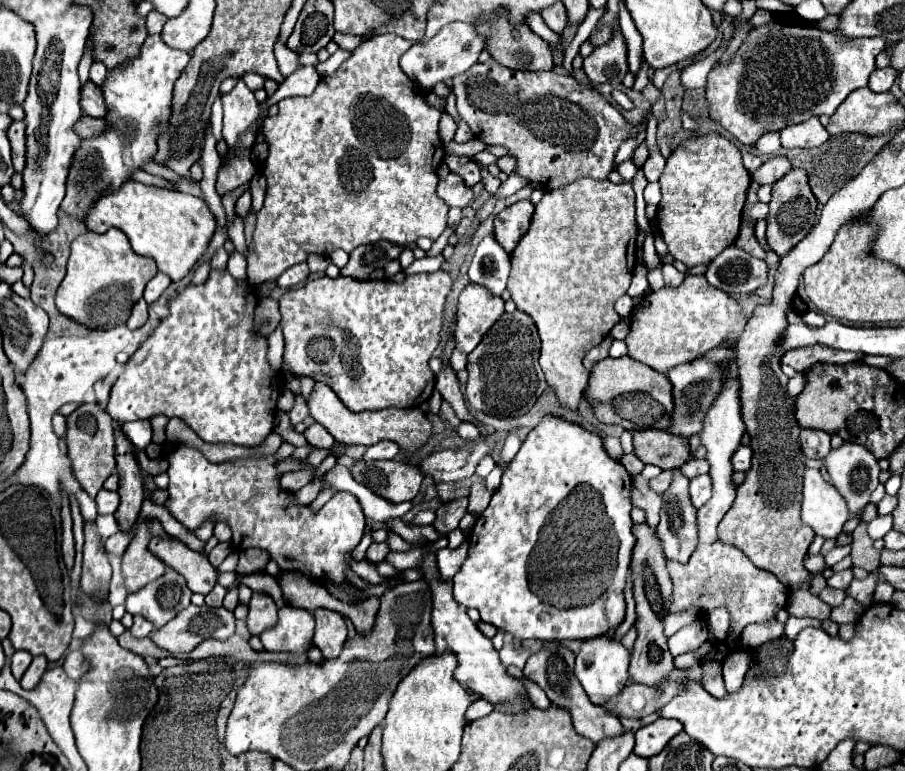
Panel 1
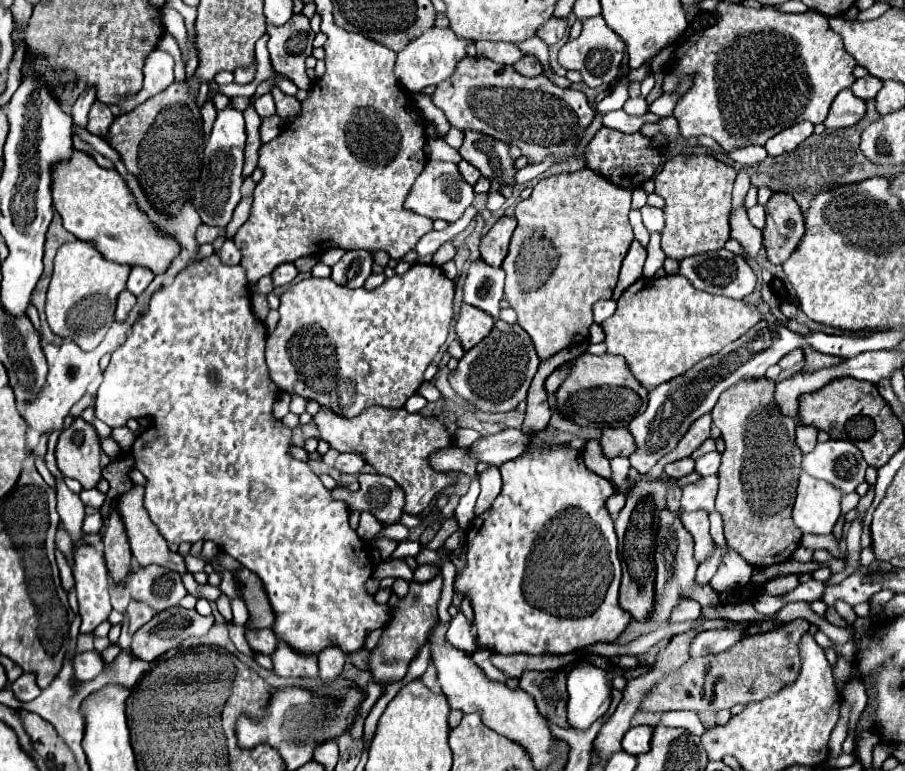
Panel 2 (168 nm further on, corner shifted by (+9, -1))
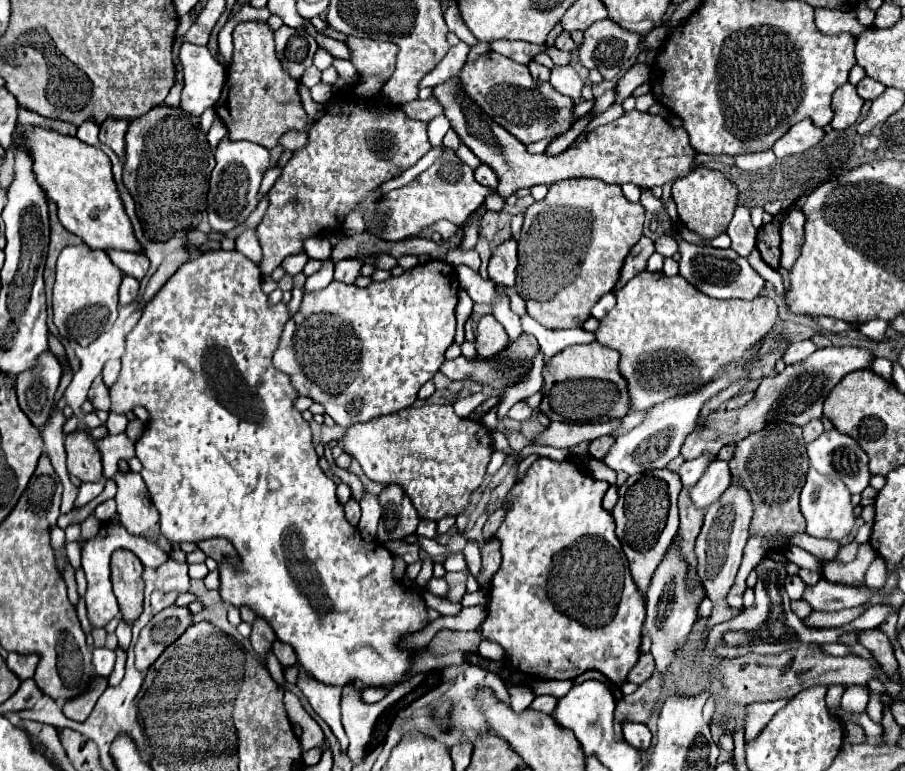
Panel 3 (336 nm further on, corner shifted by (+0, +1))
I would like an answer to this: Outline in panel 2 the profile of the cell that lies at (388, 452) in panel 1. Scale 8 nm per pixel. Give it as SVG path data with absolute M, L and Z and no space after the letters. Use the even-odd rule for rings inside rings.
M341 453L335 461L335 469L341 473L359 473L365 467L365 459L355 453Z

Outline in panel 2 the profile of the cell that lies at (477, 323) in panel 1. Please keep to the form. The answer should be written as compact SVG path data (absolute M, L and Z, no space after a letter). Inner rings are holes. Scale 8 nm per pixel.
M463 303L457 323L455 323L455 333L463 349L469 351L473 345L477 345L491 331L493 323L495 321L491 319L491 315L487 315L485 311L479 311L477 307Z

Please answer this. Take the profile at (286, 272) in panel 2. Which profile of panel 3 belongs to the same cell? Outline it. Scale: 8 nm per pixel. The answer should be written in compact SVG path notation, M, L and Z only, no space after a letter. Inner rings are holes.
M300 251L300 253L292 255L292 257L286 257L286 259L282 261L282 267L286 269L288 275L296 275L296 273L300 273L300 271L304 269L306 263L308 263L308 255L306 255L304 251Z

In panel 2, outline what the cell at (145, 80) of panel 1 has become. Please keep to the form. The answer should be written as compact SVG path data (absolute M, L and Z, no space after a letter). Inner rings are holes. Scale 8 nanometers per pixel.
M159 49L151 51L145 59L143 75L145 75L143 87L139 89L139 93L129 95L127 99L121 99L121 103L117 105L119 113L133 111L137 105L145 103L149 97L157 95L163 87L167 87L173 81L173 57Z

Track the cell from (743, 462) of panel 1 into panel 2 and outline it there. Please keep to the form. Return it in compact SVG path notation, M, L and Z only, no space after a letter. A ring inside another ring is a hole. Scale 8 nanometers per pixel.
M713 451L695 461L695 471L699 471L701 475L717 475L719 463L721 463L721 453Z

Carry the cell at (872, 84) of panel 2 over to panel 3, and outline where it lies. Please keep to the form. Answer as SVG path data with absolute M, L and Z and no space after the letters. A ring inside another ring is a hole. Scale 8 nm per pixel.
M864 77L864 79L856 85L856 89L858 89L858 95L860 95L862 99L876 99L876 97L880 97L880 95L884 93L886 87L884 87L882 83L870 79L870 77Z

